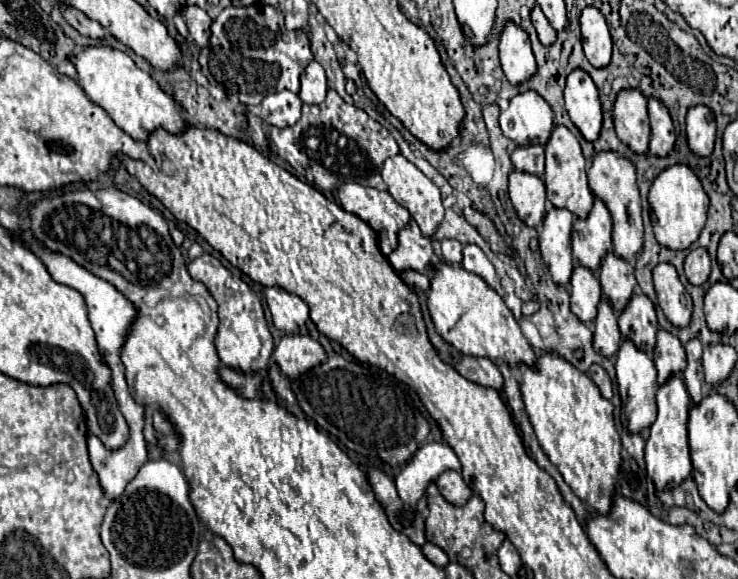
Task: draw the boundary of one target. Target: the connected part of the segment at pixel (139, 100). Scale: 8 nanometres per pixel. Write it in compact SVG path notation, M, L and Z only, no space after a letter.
M92 45L70 55L70 63L76 67L78 85L86 91L92 103L100 105L110 119L126 131L136 141L146 141L152 129L164 127L170 133L182 133L186 129L184 117L180 117L180 107L166 95L158 83L136 67L136 63L122 51L108 45Z

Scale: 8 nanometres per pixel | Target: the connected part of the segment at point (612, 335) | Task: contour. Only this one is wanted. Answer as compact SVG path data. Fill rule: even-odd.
M606 299L598 305L598 317L596 317L596 333L594 333L594 349L612 359L618 353L618 347L622 343L622 333L618 329L618 319L608 305Z

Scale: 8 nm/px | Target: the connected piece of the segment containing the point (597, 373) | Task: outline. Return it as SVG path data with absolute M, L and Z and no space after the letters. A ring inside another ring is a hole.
M592 365L592 367L588 369L588 377L598 385L602 397L612 399L612 381L610 381L608 373L606 373L600 365Z

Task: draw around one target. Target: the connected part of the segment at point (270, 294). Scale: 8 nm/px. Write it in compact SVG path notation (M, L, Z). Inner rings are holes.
M270 287L264 291L268 309L272 313L274 327L286 333L294 333L294 329L300 329L310 319L308 305L294 293L288 293L278 287Z

